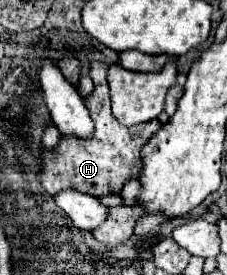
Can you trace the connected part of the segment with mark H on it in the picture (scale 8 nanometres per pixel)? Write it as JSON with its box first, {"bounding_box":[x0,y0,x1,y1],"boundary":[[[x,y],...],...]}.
{"bounding_box":[41,62,149,196],"boundary":[[[91,62],[91,80],[95,82],[95,92],[85,100],[91,112],[91,118],[95,120],[95,134],[93,140],[81,140],[81,138],[61,138],[59,146],[55,150],[45,150],[43,154],[43,176],[41,182],[47,190],[47,194],[55,196],[63,190],[77,190],[93,196],[109,196],[119,194],[127,180],[139,178],[141,172],[133,170],[135,166],[141,166],[141,148],[143,142],[149,140],[147,130],[141,128],[125,128],[121,126],[113,114],[109,104],[109,88],[107,88],[107,64],[105,62]]]}

